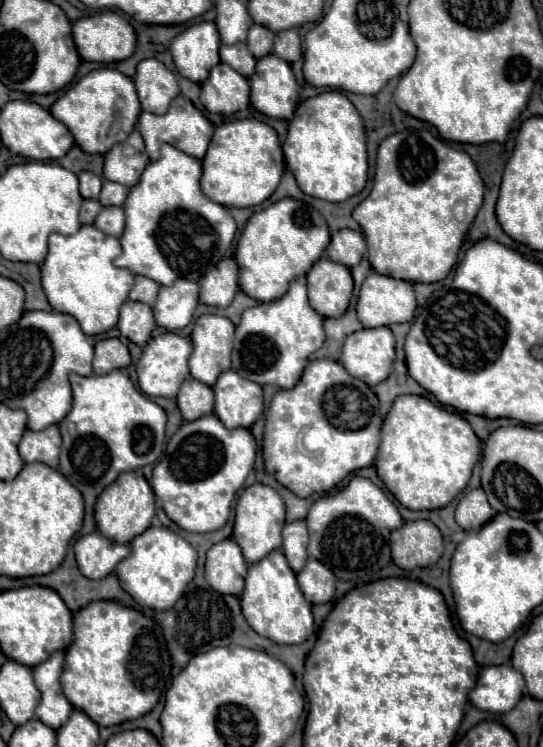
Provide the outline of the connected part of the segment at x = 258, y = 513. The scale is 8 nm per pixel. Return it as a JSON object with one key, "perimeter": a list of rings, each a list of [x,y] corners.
{"perimeter":[[[251,485],[247,487],[235,505],[235,529],[233,529],[233,539],[237,545],[241,545],[241,551],[245,553],[247,563],[257,563],[271,551],[281,547],[281,529],[285,525],[285,505],[281,495],[267,487],[267,485]]]}

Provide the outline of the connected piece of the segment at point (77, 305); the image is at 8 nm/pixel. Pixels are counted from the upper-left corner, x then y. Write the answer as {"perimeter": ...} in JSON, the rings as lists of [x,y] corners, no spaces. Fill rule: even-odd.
{"perimeter":[[[83,225],[75,235],[61,235],[51,233],[49,235],[49,253],[41,267],[41,283],[43,291],[49,299],[49,305],[59,313],[73,315],[85,335],[99,335],[109,331],[119,321],[119,307],[127,301],[127,295],[133,287],[135,275],[127,269],[119,269],[113,265],[113,259],[121,255],[121,245],[117,237],[109,237],[101,233],[95,225]]]}

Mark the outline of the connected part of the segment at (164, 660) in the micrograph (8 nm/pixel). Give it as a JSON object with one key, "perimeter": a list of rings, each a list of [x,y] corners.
{"perimeter":[[[93,601],[73,615],[73,645],[65,655],[61,687],[75,709],[87,713],[97,725],[119,725],[149,713],[167,689],[171,673],[171,657],[161,627],[143,613],[129,609],[117,601]]]}

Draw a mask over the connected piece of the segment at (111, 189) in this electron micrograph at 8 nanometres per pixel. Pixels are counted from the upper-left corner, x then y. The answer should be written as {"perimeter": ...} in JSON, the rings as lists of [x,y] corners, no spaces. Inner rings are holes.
{"perimeter":[[[103,181],[103,189],[101,189],[101,195],[99,195],[99,203],[109,207],[109,205],[123,205],[125,197],[127,197],[127,187],[121,185],[121,183],[115,183],[115,181]]]}

